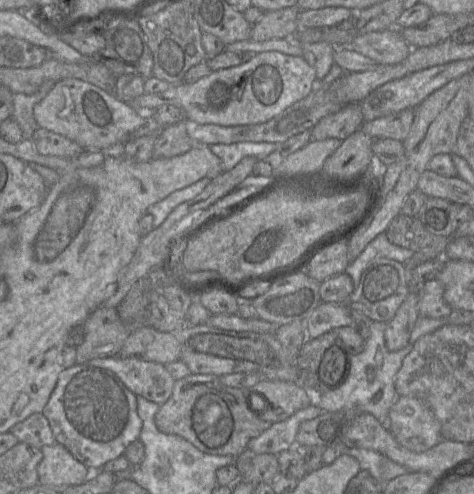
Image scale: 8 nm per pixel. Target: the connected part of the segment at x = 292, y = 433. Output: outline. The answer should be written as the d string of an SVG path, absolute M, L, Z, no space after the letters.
M310 405L291 415L282 422L273 423L259 437L252 439L247 449L257 454L279 455L296 446L296 435L302 422L319 417L323 413L320 407Z

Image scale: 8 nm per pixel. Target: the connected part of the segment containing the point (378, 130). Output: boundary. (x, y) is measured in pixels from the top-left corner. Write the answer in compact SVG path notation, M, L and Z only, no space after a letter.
M415 108L364 122L359 130L375 139L395 139L401 142L408 136L415 115Z

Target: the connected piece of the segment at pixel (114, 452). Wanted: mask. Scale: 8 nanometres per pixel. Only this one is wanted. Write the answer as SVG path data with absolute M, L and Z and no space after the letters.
M75 364L61 371L42 414L48 420L56 442L63 445L90 472L99 471L105 463L122 456L127 447L139 439L142 429L136 395L113 372L88 364Z

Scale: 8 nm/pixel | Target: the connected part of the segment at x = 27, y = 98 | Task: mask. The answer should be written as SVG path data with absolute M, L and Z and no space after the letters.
M55 81L44 82L34 94L13 94L12 118L18 123L24 140L31 140L34 131L39 127L33 114L34 106L49 93Z

